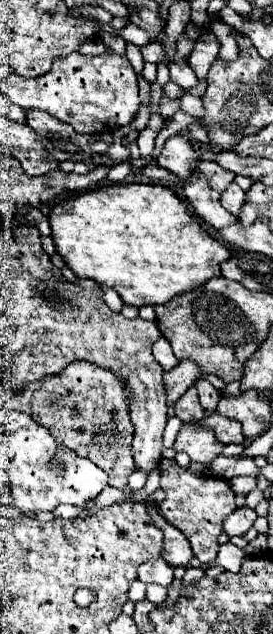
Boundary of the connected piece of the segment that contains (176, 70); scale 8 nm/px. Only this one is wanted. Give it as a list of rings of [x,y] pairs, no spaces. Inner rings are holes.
[[[189,55],[183,57],[181,61],[171,61],[169,63],[169,75],[171,75],[171,81],[179,87],[183,87],[183,91],[189,91],[191,87],[197,85],[197,77],[193,73],[193,69],[189,67]]]

